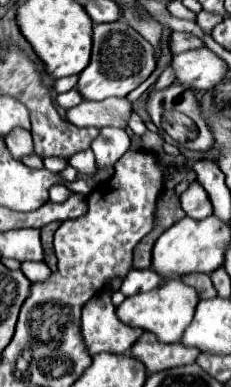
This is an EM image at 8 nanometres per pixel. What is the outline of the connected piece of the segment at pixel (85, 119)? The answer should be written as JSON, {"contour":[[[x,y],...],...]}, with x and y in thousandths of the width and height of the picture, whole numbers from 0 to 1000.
{"contour":[[[468,251],[450,261],[355,261],[286,292],[286,307],[329,328],[519,328],[545,333],[571,271],[554,256]]]}

